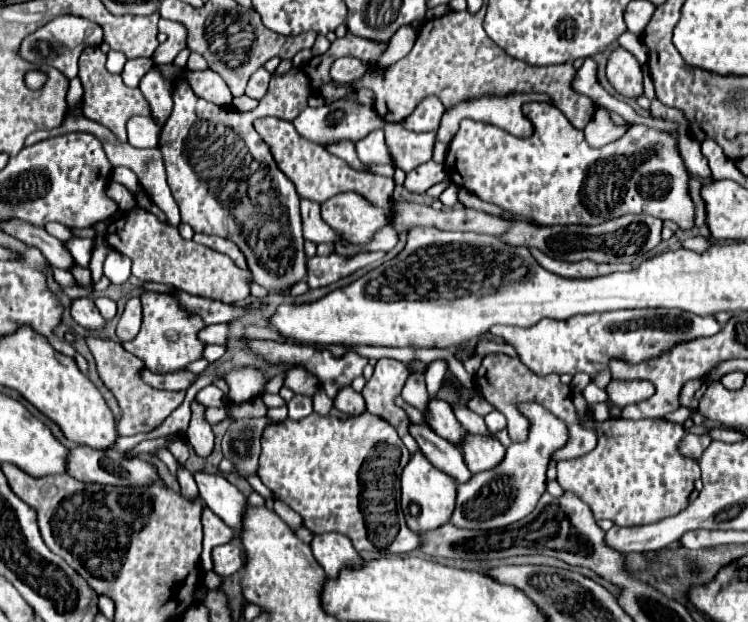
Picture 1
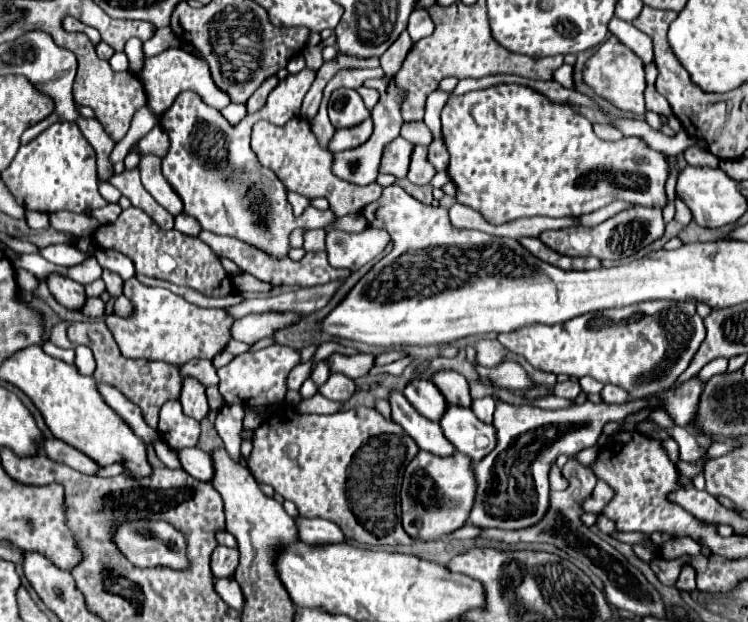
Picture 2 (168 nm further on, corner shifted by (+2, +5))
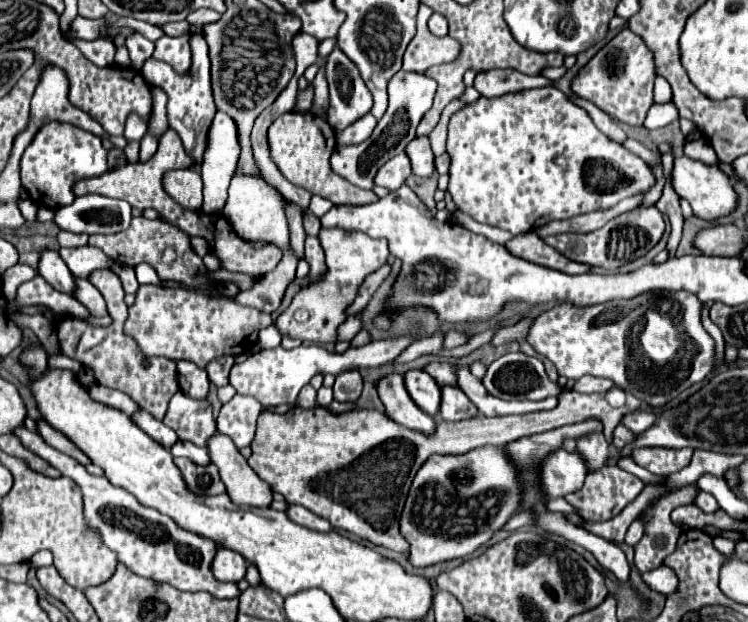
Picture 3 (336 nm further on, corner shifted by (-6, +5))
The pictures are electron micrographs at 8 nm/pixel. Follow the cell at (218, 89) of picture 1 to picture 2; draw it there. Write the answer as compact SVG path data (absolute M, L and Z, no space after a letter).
M169 48L169 50L165 50L165 52L161 52L161 54L153 56L153 58L147 58L145 66L143 66L143 72L139 74L139 80L143 82L145 92L149 94L149 106L153 108L153 112L157 116L161 116L173 104L177 94L181 94L183 90L195 90L203 98L205 104L209 104L209 106L213 106L217 110L223 110L231 102L227 98L227 94L221 92L215 86L207 62L191 56L183 48Z

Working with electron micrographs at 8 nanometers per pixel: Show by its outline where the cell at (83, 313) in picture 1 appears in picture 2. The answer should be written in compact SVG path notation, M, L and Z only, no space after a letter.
M51 272L45 278L51 294L55 296L55 300L59 304L63 304L69 310L79 310L85 304L85 292L81 284L75 284L71 278L59 274L59 272Z

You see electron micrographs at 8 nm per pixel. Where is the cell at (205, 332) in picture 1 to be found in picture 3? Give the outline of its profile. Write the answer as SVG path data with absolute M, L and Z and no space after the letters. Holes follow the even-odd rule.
M321 228L319 242L327 256L325 278L317 284L309 284L303 290L299 290L297 296L293 298L291 306L283 314L279 314L273 324L277 326L281 336L299 338L299 340L307 340L307 342L321 342L321 344L333 342L335 344L335 336L337 336L335 332L337 332L337 326L345 320L347 304L355 298L355 290L359 288L363 278L387 262L389 246L387 246L387 240L383 240L383 238L371 238L363 232L347 232L347 230L339 230L339 228L335 228L335 230ZM297 310L307 310L309 320L303 320L303 322L295 320Z

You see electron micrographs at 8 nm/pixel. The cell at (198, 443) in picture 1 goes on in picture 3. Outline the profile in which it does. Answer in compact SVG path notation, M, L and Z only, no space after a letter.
M179 360L179 386L181 392L195 398L195 400L205 400L209 394L209 378L207 372L199 366L195 366L193 362L187 360Z

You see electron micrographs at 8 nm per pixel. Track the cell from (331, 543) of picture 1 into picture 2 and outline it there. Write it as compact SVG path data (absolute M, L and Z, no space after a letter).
M297 516L295 518L295 526L299 532L299 540L303 542L311 542L311 544L331 544L331 542L343 542L345 536L341 532L341 528L329 520L323 518L303 518Z

